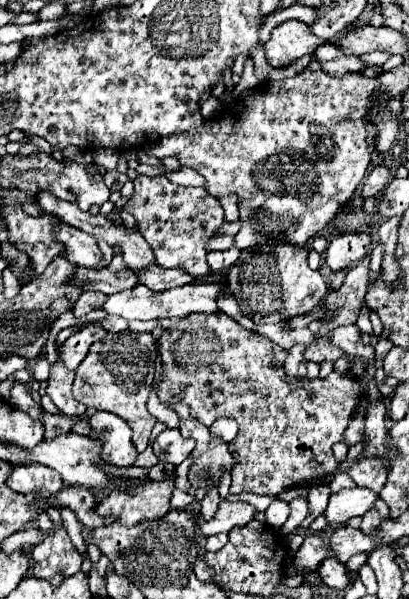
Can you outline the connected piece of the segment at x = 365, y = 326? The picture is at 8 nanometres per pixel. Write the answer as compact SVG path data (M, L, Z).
M363 304L361 313L357 319L356 325L361 330L361 332L368 333L371 337L373 332L373 327L369 319L370 309L366 304Z

